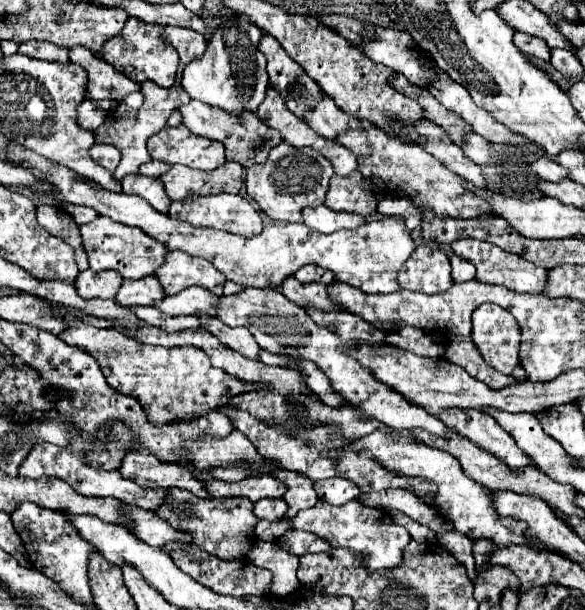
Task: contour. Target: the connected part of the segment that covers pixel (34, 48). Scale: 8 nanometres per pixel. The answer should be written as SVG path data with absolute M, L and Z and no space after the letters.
M29 40L29 42L19 44L19 52L29 58L37 58L37 60L49 60L49 62L59 62L59 64L69 62L69 50L65 50L53 42Z

